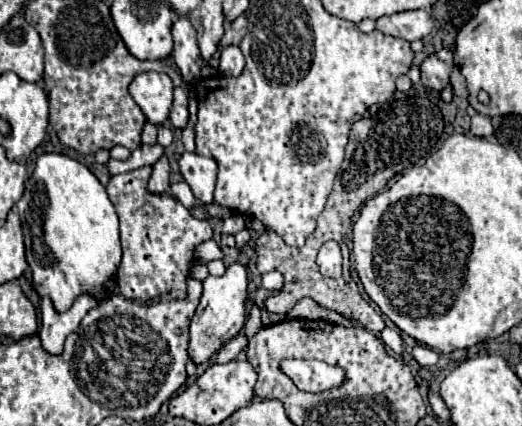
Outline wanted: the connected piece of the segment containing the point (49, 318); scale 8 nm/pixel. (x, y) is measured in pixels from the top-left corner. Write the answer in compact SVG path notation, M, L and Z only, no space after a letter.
M44 297L40 301L40 309L42 309L42 329L38 331L38 337L42 341L42 347L52 353L52 355L60 355L64 349L64 341L70 333L74 333L82 321L82 317L94 307L98 305L96 299L92 297L78 297L74 301L74 305L66 311L66 313L58 313L52 309L50 299Z

